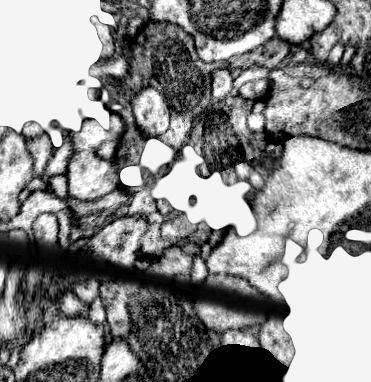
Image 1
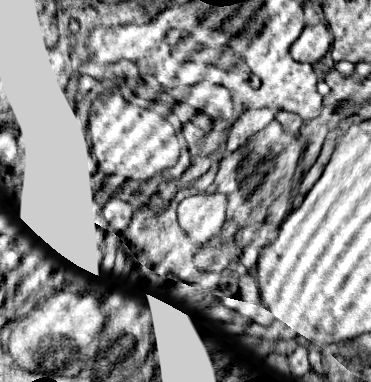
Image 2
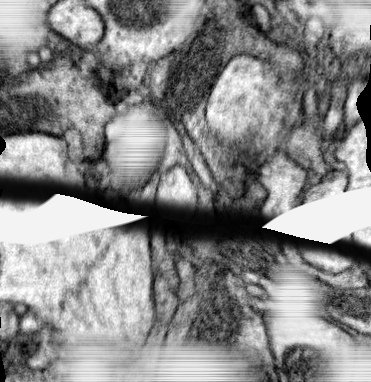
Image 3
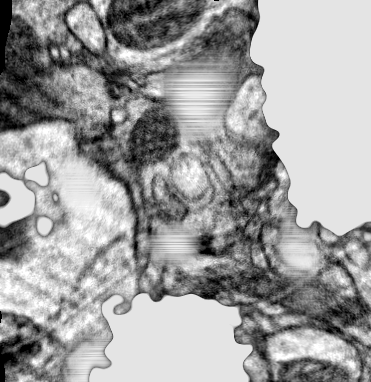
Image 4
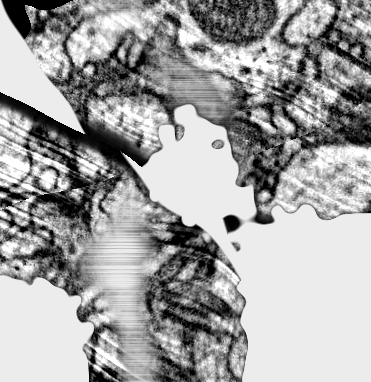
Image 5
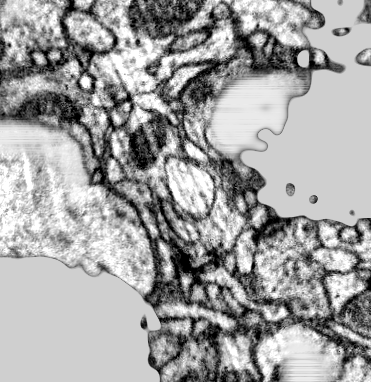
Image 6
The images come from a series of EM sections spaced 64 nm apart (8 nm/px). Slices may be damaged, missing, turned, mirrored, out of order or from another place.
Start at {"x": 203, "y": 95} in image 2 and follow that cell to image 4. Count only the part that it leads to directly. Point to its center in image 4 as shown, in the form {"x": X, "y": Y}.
{"x": 155, "y": 88}

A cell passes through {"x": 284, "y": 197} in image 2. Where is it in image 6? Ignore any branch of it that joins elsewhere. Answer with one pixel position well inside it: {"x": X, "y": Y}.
{"x": 113, "y": 171}

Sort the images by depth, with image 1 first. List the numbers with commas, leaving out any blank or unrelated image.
1, 4, 3, 5, 6, 2

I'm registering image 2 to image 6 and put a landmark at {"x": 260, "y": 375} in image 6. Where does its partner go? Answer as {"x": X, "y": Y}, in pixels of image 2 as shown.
{"x": 91, "y": 343}

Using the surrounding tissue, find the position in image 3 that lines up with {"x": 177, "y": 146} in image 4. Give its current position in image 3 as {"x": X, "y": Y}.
{"x": 165, "y": 161}

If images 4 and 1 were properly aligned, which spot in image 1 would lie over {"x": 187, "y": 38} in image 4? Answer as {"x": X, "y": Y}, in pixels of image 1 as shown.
{"x": 194, "y": 38}

